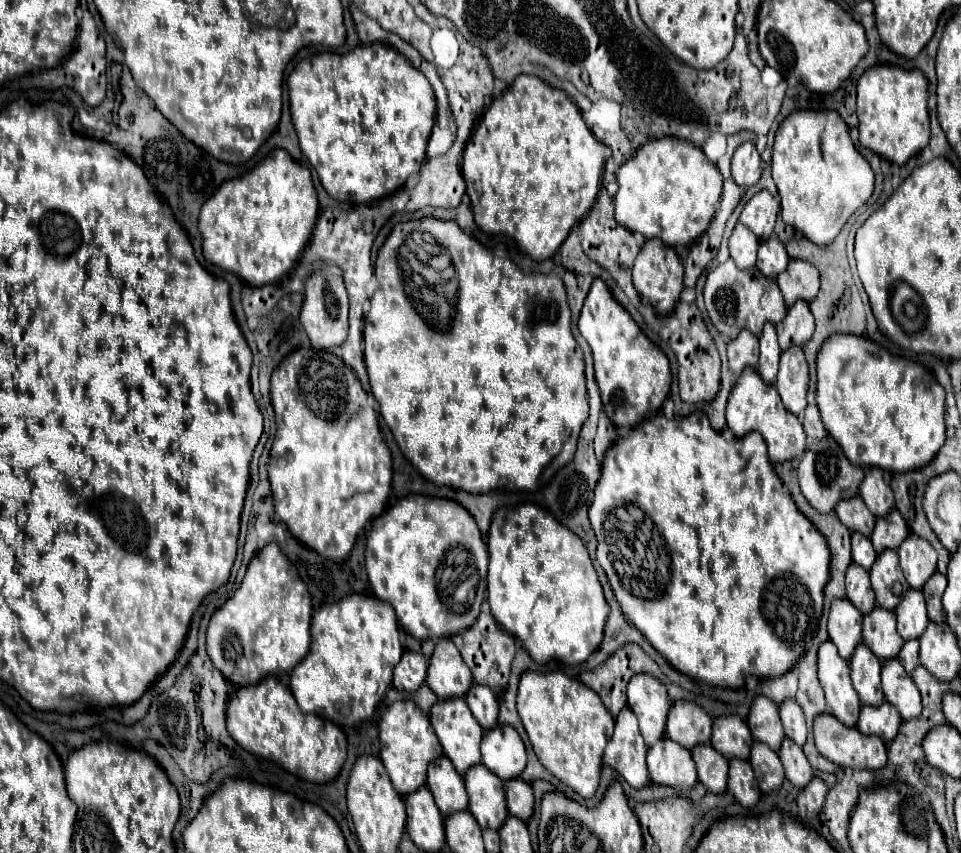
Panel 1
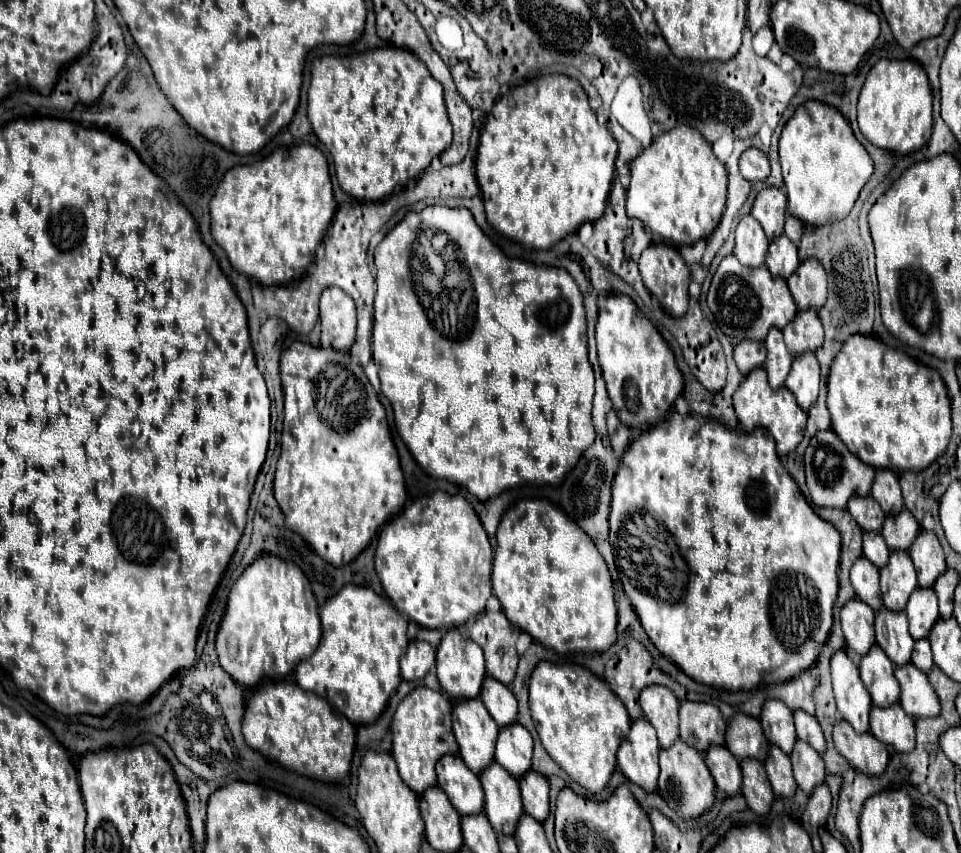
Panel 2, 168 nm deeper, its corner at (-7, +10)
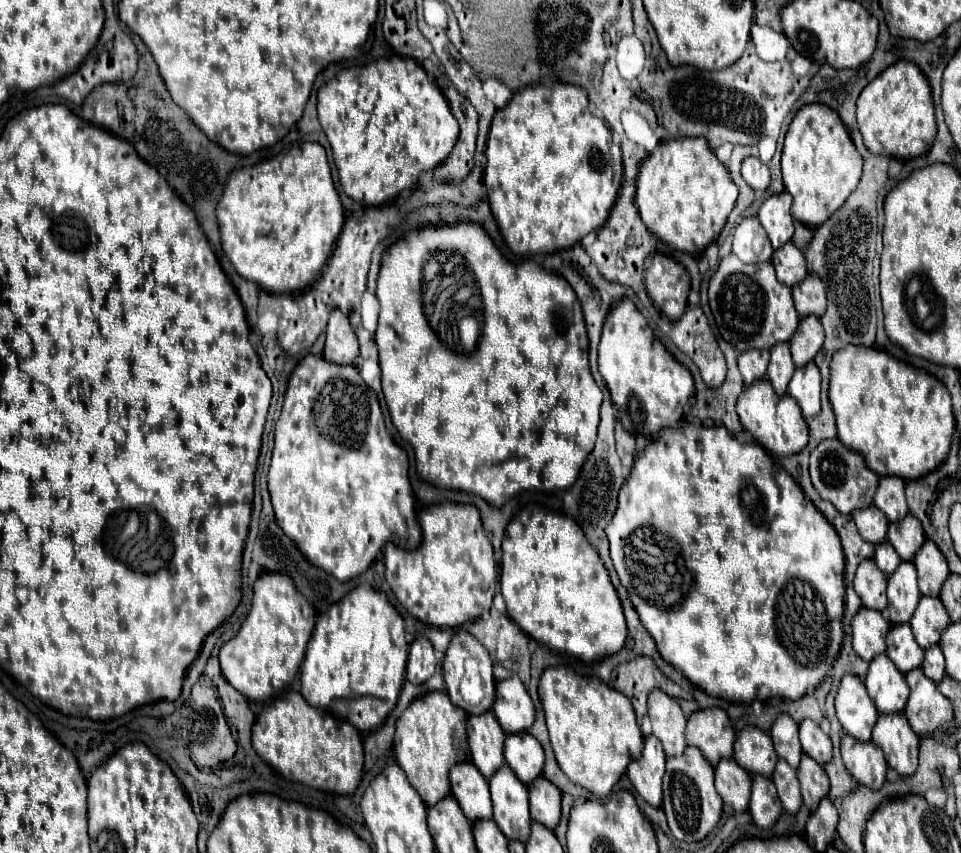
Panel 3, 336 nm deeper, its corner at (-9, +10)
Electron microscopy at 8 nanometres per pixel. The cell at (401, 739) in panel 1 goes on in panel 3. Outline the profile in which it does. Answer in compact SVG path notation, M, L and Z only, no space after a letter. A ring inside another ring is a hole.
M427 692L415 698L397 720L393 740L395 760L427 806L439 802L445 794L449 794L449 766L467 762L469 758L465 722L467 712L451 704L447 692Z

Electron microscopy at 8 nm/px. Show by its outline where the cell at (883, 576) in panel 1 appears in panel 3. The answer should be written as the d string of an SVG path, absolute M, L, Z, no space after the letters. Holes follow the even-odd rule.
M901 562L897 570L889 576L887 598L889 598L889 620L893 624L909 622L917 602L919 602L919 586L917 586L917 570L913 562Z

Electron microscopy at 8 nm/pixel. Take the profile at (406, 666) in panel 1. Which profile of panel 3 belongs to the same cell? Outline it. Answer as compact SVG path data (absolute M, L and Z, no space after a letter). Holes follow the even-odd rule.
M419 636L413 640L409 650L409 662L407 662L407 680L413 684L427 682L435 672L435 652L429 638Z

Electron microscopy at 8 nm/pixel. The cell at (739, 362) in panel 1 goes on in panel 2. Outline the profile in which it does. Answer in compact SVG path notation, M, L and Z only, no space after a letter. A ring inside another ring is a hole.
M743 340L735 346L735 362L743 376L747 376L753 368L761 368L765 364L765 346L763 342Z

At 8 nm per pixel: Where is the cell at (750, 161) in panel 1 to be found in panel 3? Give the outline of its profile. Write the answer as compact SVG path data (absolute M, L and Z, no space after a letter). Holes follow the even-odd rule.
M753 156L745 158L741 166L741 174L753 190L765 190L769 186L769 168L759 158Z

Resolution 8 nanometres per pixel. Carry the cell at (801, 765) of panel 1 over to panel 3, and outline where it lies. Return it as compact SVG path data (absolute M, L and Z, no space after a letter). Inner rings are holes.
M807 754L801 756L801 764L797 768L799 784L801 784L801 796L807 808L813 812L819 806L819 800L827 796L829 792L829 776L825 774L823 766L809 758Z

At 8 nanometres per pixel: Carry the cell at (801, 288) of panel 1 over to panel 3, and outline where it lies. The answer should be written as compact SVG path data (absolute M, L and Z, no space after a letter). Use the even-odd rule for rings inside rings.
M807 274L805 282L799 282L793 286L793 298L795 298L795 310L799 316L821 316L825 312L827 300L825 300L825 286L817 274Z

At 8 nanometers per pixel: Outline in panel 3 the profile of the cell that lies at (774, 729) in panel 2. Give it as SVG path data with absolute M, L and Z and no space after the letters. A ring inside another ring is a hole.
M781 712L773 726L771 726L771 738L773 738L773 746L775 752L779 754L779 758L785 758L789 762L789 766L797 768L799 766L799 758L801 758L801 744L799 744L799 736L797 736L797 724L795 720Z

